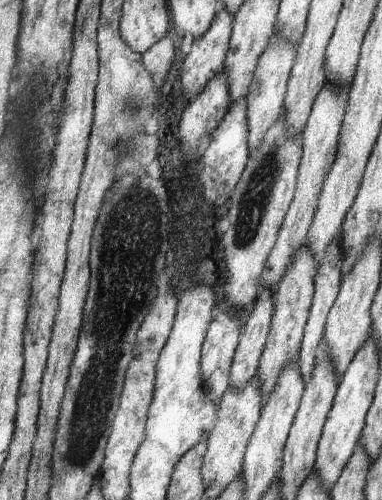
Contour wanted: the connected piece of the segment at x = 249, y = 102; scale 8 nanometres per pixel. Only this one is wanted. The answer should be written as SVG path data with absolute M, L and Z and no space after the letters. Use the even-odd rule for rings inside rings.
M276 31L271 37L271 43L264 51L259 59L259 63L255 69L255 75L252 78L251 86L245 103L247 107L247 126L248 126L248 151L252 152L260 146L264 139L264 135L283 114L283 105L285 92L287 90L288 73L292 69L293 60L296 55L295 44L290 44L281 40Z

